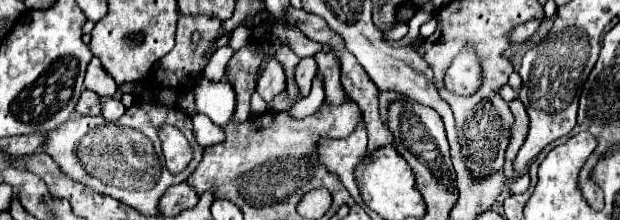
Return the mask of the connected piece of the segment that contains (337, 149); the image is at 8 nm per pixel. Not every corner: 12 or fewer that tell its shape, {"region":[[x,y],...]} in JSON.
{"region":[[366,128],[348,138],[320,140],[320,164],[340,176],[358,204],[354,170],[364,162]]}

